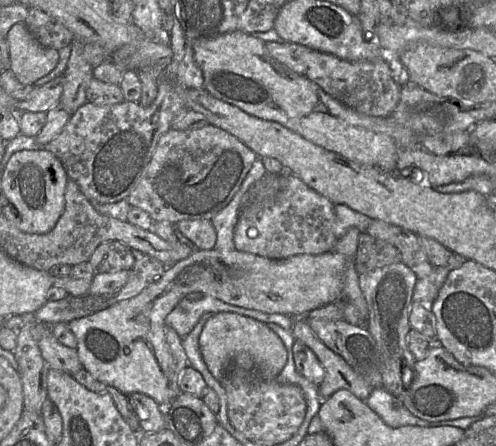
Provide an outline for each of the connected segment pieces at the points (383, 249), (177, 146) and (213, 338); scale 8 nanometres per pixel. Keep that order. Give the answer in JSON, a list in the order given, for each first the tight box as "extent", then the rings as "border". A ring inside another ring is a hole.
[{"extent":[355,234,401,275],"border":[[[360,234],[355,256],[355,268],[359,275],[398,262],[401,262],[401,255],[395,246],[370,234]]]},{"extent":[127,124,257,222],"border":[[[207,124],[198,129],[185,131],[170,128],[159,138],[150,162],[127,197],[127,201],[131,207],[147,212],[154,222],[211,220],[231,201],[257,158],[243,142],[214,125]]]},{"extent":[199,312,287,381],"border":[[[235,312],[210,314],[201,332],[199,345],[204,362],[218,381],[225,378],[228,370],[236,360],[238,362],[254,362],[258,376],[266,380],[275,379],[287,363],[287,350],[283,342],[275,332],[268,328],[267,324]]]}]

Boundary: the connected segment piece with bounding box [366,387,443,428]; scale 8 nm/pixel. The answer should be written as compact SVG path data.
M375 388L366 400L368 406L392 428L401 426L439 427L443 423L418 420L399 400L384 388Z

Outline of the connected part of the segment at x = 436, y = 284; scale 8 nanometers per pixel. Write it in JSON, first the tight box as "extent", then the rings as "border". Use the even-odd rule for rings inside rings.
{"extent":[412,253,465,309],"border":[[[453,253],[446,266],[436,266],[431,274],[425,278],[417,278],[413,291],[412,301],[427,305],[431,309],[431,304],[436,299],[441,286],[444,284],[448,274],[460,267],[465,259]]]}

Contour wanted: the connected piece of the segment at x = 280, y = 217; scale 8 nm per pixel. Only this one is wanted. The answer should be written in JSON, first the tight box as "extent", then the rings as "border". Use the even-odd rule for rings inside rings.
{"extent":[233,172,338,259],"border":[[[283,172],[281,174],[281,189],[279,190],[274,200],[264,203],[262,205],[251,205],[250,207],[246,207],[242,209],[242,212],[240,207],[240,215],[234,227],[233,240],[234,240],[235,248],[236,250],[241,252],[248,252],[269,259],[284,259],[299,254],[319,255],[332,251],[338,240],[334,233],[334,224],[335,224],[334,208],[335,205],[330,200],[328,200],[326,197],[320,195],[319,193],[311,189],[299,177],[289,172]]]}

